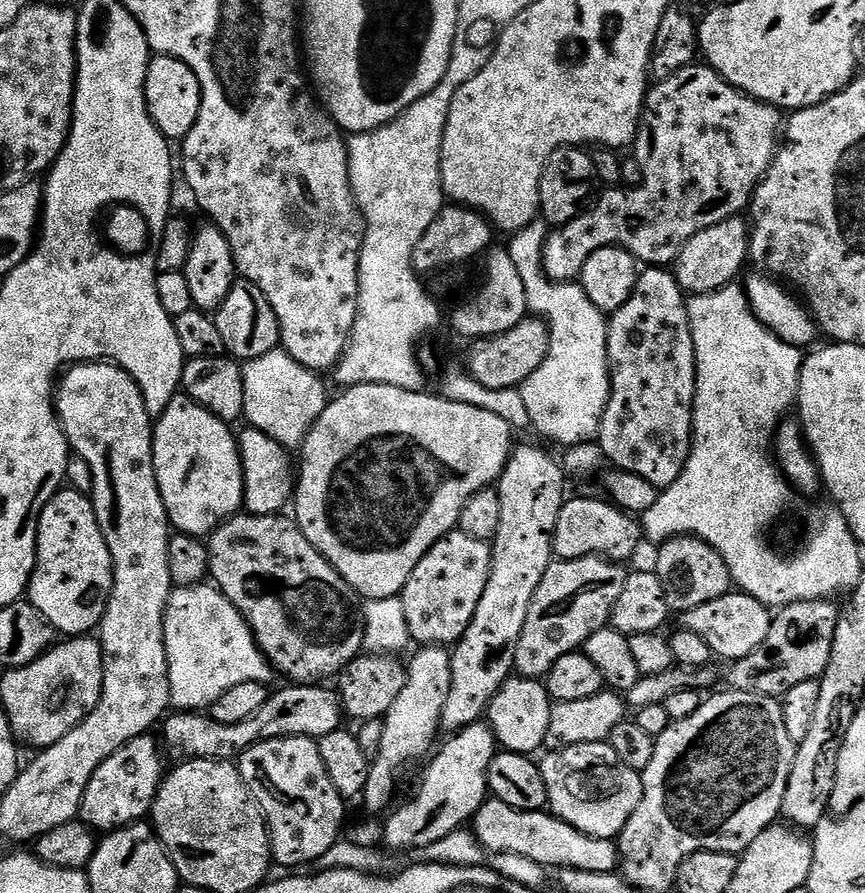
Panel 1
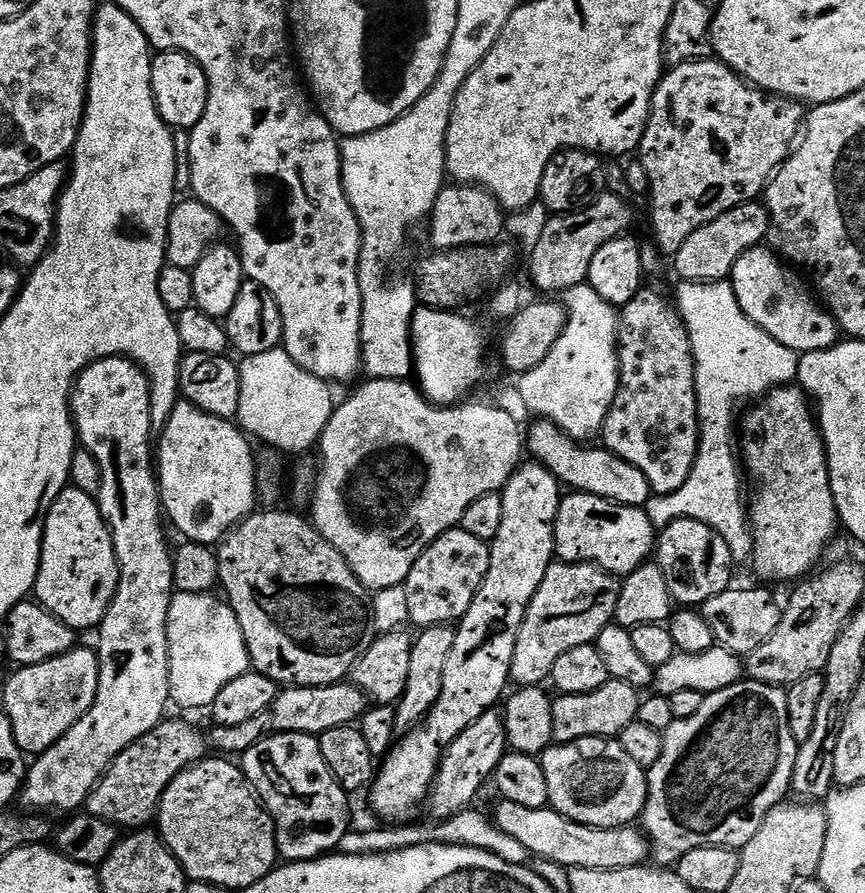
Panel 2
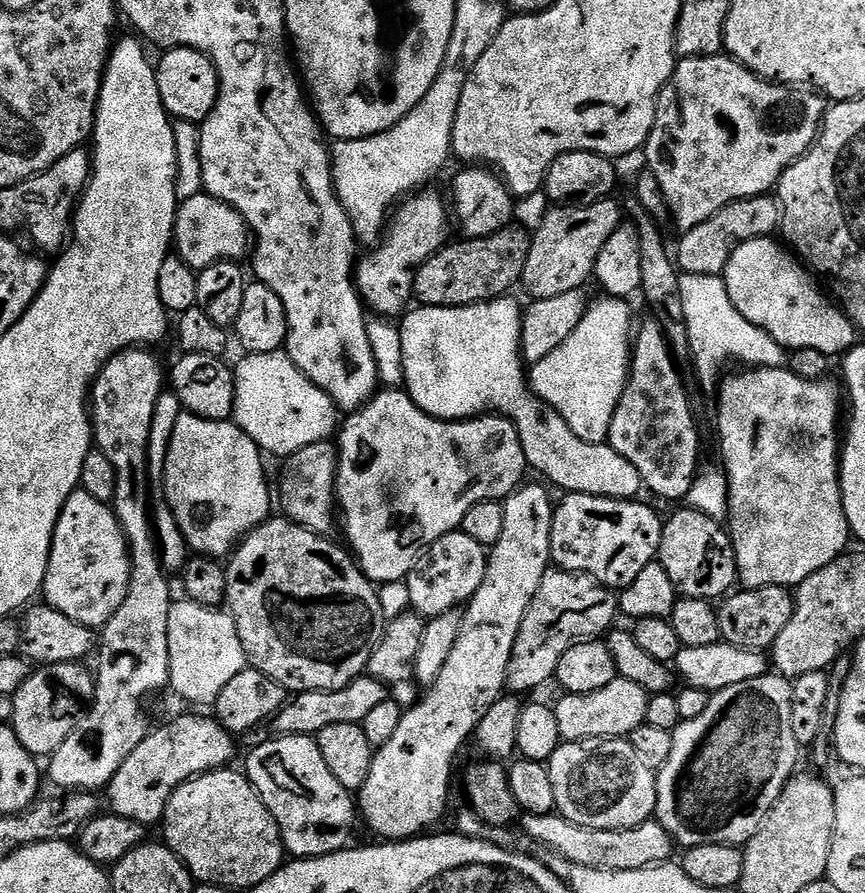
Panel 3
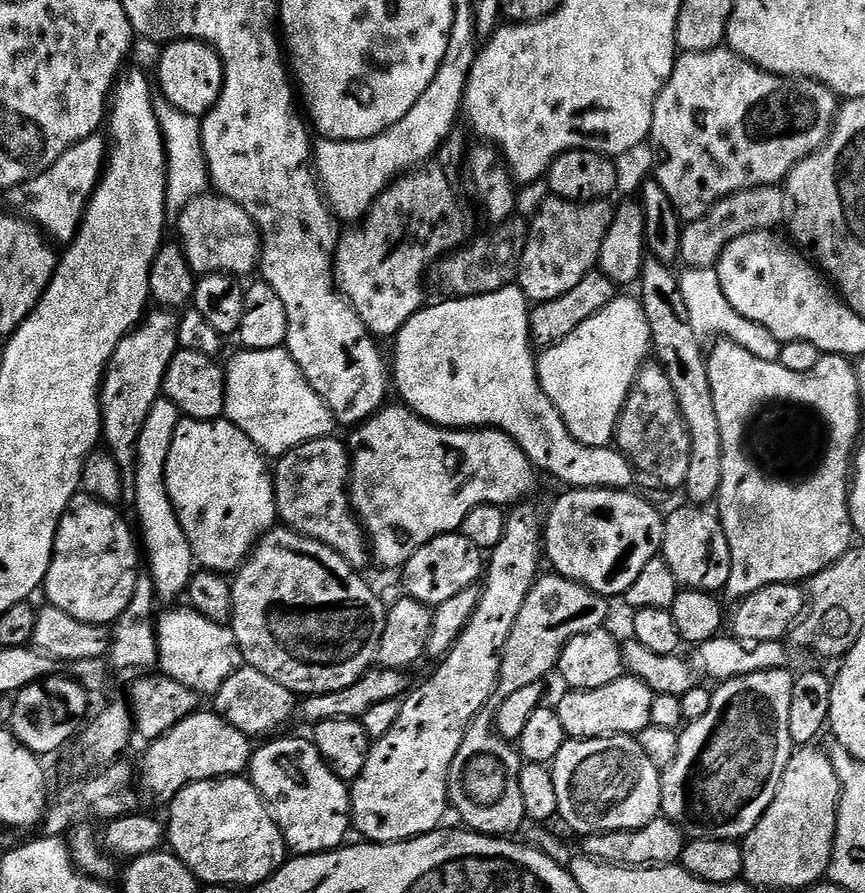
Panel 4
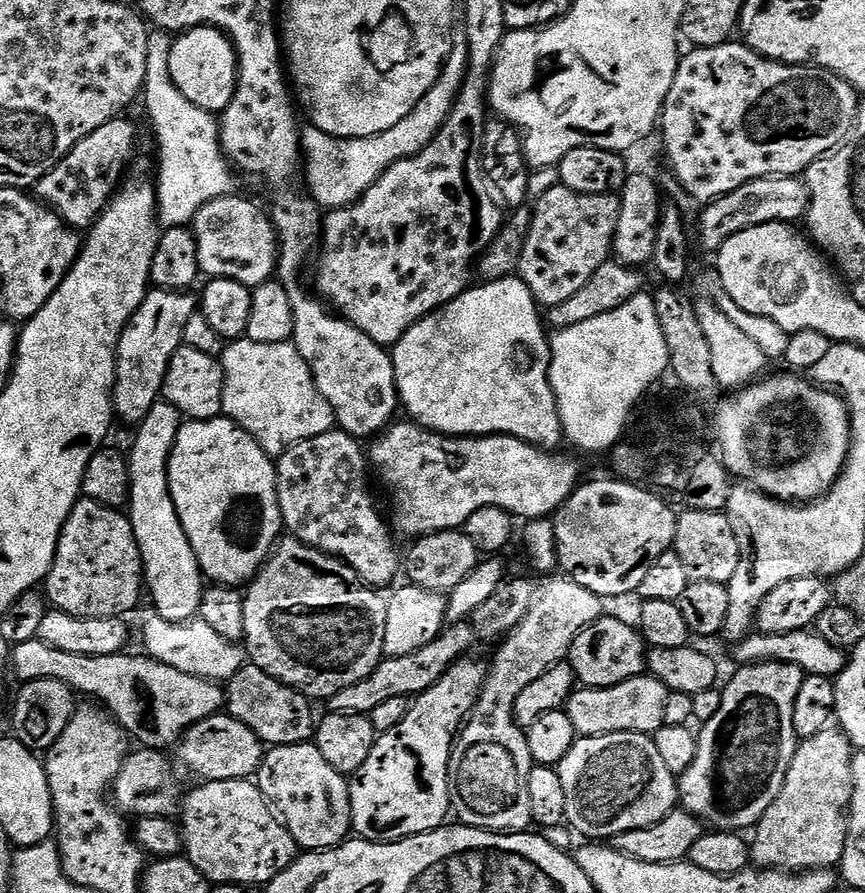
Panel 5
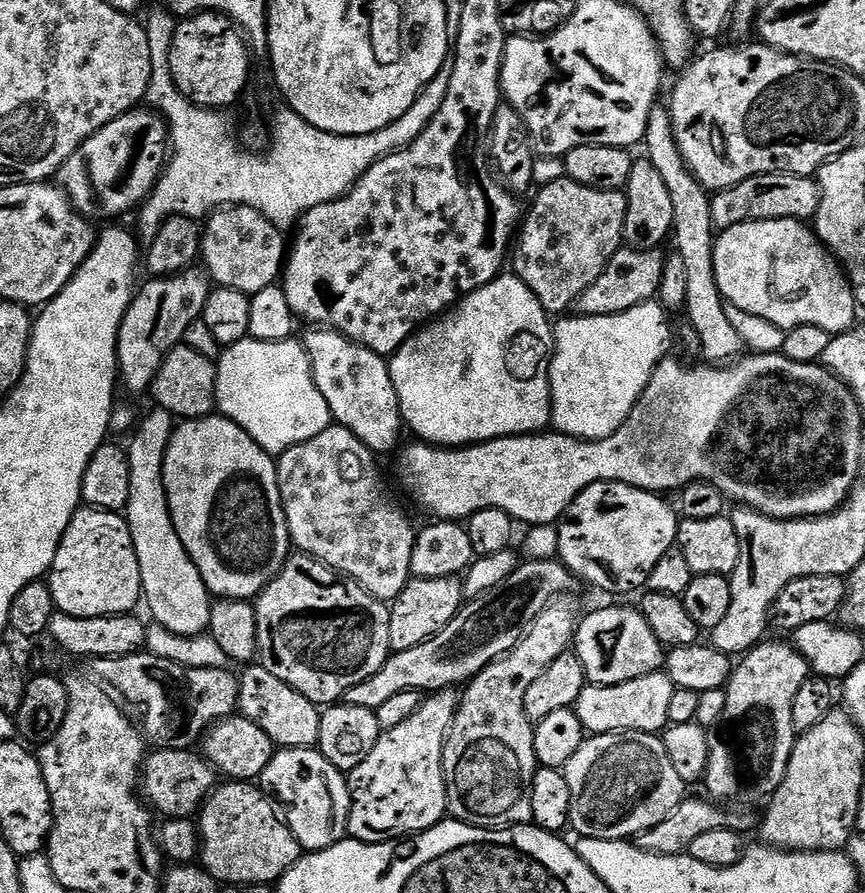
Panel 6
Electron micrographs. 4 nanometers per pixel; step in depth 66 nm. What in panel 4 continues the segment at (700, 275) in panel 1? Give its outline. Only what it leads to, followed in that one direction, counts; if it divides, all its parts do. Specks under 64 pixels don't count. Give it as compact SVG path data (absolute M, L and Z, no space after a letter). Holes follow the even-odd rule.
M763 184L760 188L744 188L741 192L735 192L729 196L724 196L709 208L708 213L702 218L685 223L682 234L682 250L680 251L680 260L690 268L710 268L720 261L721 254L726 250L734 238L742 238L746 234L755 232L770 232L779 229L779 224L785 223L786 217L790 212L790 197L783 187L774 184Z

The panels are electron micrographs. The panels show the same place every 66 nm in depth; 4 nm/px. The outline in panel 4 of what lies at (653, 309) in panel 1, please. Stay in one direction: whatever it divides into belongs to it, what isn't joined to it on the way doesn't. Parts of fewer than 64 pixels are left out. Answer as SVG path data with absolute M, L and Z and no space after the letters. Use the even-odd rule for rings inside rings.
M645 363L636 375L636 382L616 423L614 444L637 473L645 472L668 488L683 489L686 474L690 470L692 435L688 432L678 398L674 394L674 386L670 386L670 378L663 364Z

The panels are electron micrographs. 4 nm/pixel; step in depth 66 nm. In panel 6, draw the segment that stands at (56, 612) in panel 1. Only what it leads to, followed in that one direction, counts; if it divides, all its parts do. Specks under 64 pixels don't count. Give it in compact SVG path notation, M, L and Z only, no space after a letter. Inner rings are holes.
M81 507L72 516L70 526L66 530L66 534L62 538L62 542L58 546L58 554L54 558L51 569L46 577L48 588L52 591L52 597L56 603L57 612L65 612L74 618L98 618L99 616L123 616L131 613L136 603L142 600L142 578L140 577L140 563L138 562L138 554L136 547L132 541L131 527L123 515L119 512L103 512L100 508Z

